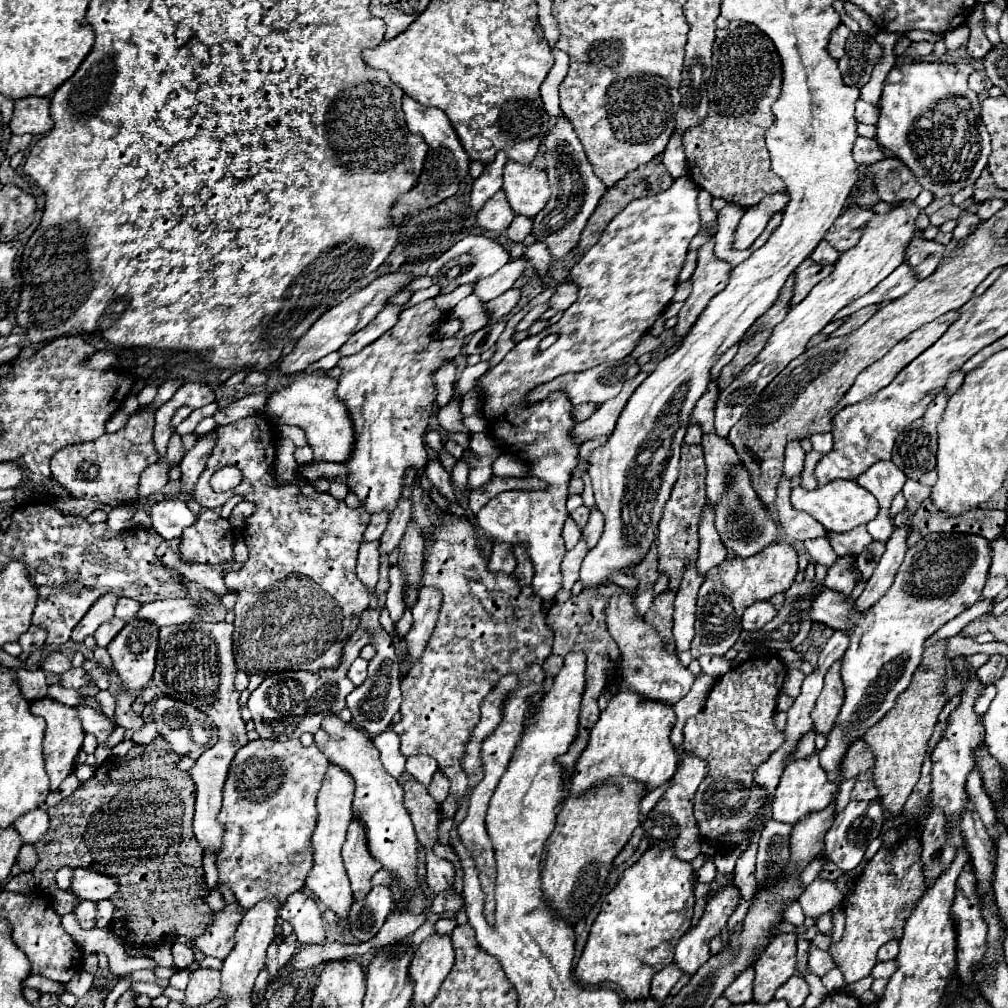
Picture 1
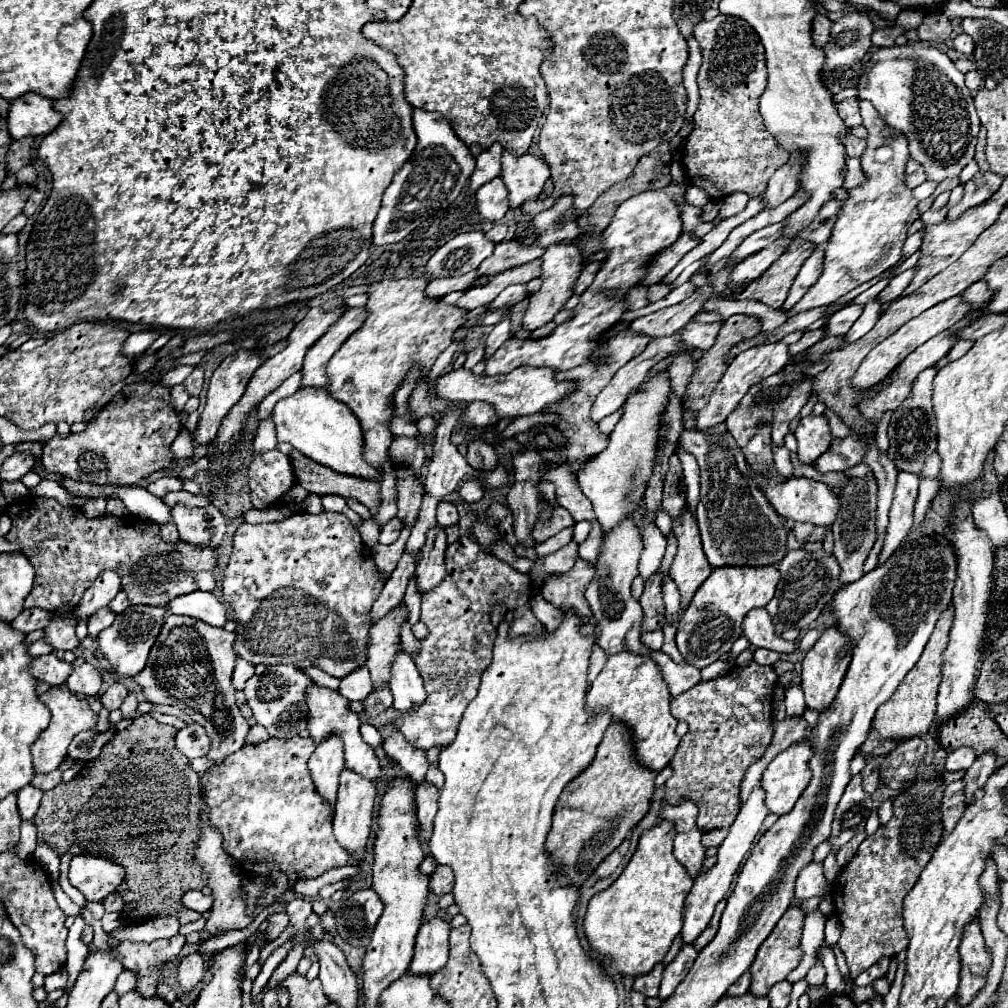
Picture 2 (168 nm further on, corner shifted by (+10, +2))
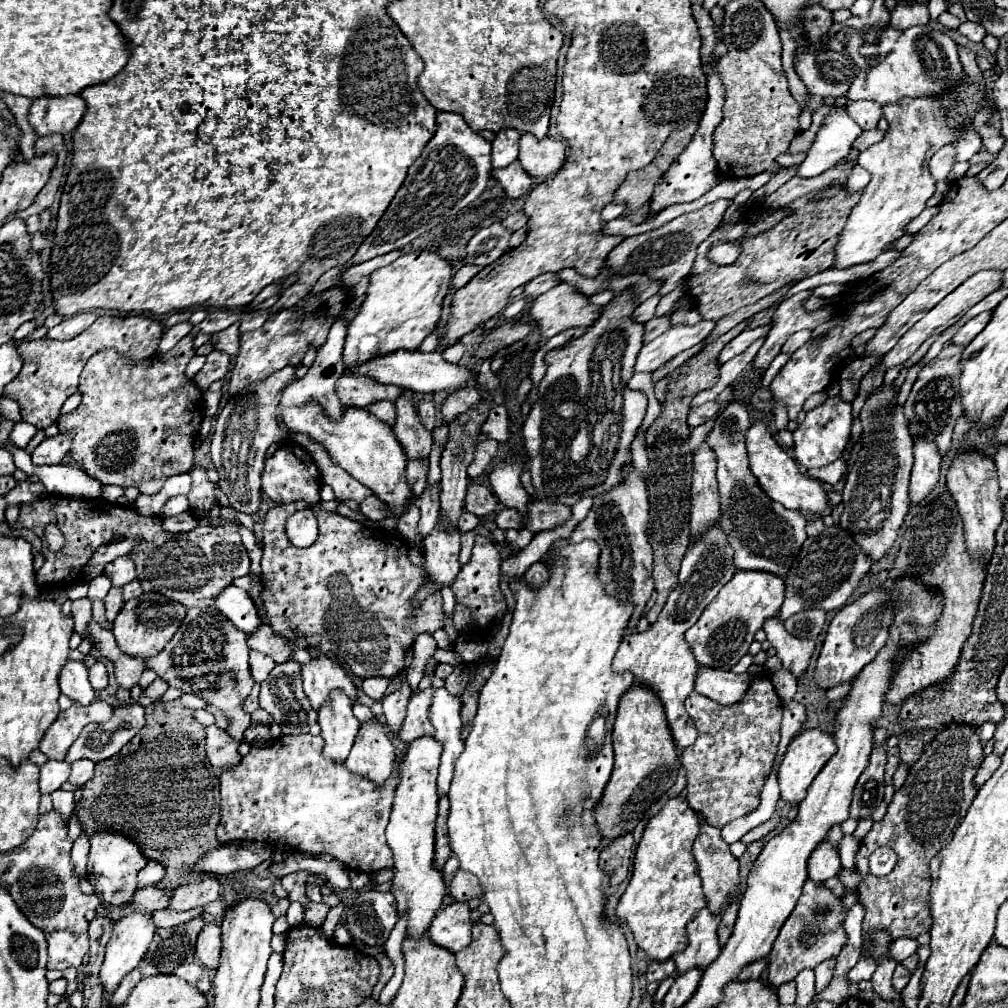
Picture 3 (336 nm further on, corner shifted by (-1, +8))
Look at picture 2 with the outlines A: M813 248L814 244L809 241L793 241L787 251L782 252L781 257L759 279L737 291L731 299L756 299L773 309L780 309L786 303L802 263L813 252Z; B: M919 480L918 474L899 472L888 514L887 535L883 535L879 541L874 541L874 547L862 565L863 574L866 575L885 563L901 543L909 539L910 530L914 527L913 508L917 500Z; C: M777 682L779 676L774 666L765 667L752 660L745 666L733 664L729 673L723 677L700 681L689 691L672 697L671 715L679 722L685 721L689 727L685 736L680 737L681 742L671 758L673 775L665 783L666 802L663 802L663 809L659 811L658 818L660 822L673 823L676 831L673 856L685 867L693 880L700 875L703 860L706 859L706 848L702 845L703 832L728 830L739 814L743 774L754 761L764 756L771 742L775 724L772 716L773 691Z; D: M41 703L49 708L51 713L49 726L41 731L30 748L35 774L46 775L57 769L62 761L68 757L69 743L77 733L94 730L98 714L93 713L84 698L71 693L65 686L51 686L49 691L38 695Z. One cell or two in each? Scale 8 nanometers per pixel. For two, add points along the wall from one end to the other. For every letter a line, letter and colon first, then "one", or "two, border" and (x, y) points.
A: one
B: two, border (885, 535), (882, 547), (878, 553), (877, 566)
C: two, border (666, 802), (678, 803), (683, 798), (689, 798), (696, 805), (695, 823), (702, 832)
D: one

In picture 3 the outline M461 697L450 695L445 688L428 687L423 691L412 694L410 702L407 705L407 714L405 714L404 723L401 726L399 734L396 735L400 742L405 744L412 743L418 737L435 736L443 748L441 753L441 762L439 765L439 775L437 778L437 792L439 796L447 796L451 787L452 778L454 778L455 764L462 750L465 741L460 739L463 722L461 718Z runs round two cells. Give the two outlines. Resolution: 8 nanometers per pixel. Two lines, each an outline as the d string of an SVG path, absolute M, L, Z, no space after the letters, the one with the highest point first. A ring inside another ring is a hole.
M432 687L418 691L418 693L413 692L407 705L404 723L399 734L396 735L400 742L409 744L418 737L435 736L433 725L429 721L429 706L432 705L432 698Z
M445 688L433 689L429 721L433 725L435 739L440 741L443 748L437 778L439 796L448 795L452 778L454 778L456 760L464 749L465 741L460 739L463 728L461 707L461 697L450 695Z

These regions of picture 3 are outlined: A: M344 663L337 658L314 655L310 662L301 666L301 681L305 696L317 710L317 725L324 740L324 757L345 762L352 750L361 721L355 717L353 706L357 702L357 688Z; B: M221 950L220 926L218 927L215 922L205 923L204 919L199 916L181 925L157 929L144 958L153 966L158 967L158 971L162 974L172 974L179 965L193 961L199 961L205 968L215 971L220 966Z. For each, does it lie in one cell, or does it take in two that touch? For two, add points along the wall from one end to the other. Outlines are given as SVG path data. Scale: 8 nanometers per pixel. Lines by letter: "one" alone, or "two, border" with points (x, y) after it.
A: two, border (354, 702), (336, 687), (317, 710)
B: two, border (205, 923), (196, 938), (194, 953), (196, 960)

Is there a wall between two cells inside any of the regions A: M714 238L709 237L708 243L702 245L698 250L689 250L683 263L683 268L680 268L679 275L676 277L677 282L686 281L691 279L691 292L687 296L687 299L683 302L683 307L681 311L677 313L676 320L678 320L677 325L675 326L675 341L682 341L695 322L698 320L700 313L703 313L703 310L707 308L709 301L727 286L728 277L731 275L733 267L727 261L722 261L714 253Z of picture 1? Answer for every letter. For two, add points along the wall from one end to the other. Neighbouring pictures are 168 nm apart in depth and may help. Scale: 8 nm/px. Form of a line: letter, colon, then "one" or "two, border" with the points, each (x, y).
A: two, border (698, 250), (694, 271), (690, 278)

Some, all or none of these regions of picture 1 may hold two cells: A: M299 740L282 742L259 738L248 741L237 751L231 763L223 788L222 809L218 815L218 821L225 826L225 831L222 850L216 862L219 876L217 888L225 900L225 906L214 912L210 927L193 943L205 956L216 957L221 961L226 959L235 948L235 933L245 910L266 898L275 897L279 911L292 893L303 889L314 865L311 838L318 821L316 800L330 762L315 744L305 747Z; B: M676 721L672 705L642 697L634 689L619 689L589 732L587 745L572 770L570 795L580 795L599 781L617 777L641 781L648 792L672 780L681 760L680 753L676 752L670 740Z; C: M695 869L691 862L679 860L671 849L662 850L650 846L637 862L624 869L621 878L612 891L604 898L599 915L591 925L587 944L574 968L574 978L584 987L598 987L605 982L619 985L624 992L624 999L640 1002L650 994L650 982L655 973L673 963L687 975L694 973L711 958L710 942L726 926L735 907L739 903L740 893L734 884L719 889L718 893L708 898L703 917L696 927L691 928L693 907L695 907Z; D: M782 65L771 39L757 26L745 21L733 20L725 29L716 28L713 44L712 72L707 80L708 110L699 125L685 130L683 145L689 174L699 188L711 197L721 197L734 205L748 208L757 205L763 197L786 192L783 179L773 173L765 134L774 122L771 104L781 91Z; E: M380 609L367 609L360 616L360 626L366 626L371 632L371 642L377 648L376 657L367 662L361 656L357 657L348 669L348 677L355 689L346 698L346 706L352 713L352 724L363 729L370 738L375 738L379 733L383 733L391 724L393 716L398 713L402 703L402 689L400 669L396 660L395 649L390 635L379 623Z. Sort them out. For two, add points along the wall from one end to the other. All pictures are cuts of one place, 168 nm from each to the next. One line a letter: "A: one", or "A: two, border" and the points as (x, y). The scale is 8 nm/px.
A: two, border (218, 885), (227, 886), (245, 909)
B: one
C: two, border (690, 927), (676, 942), (673, 962)
D: one
E: two, border (368, 661), (367, 673), (363, 684), (355, 686)

